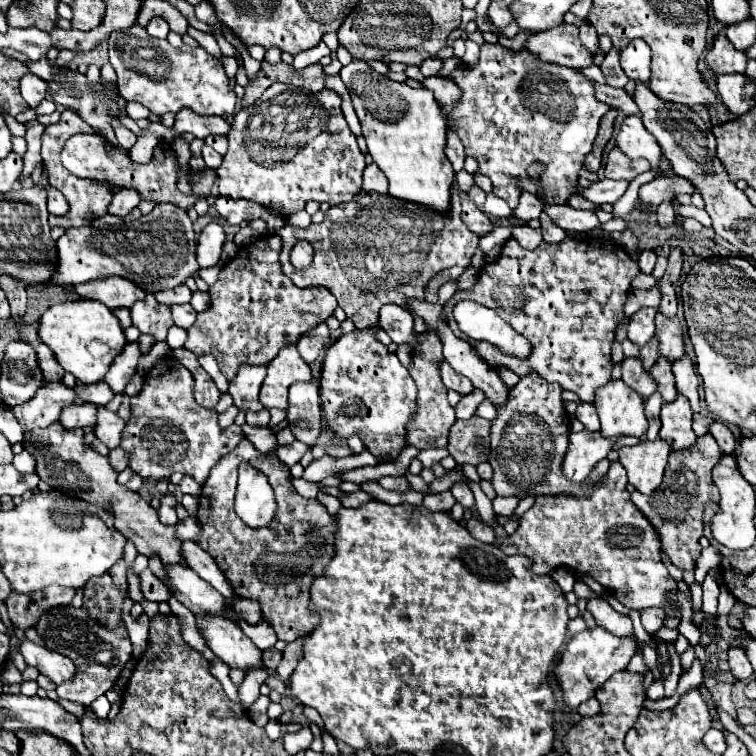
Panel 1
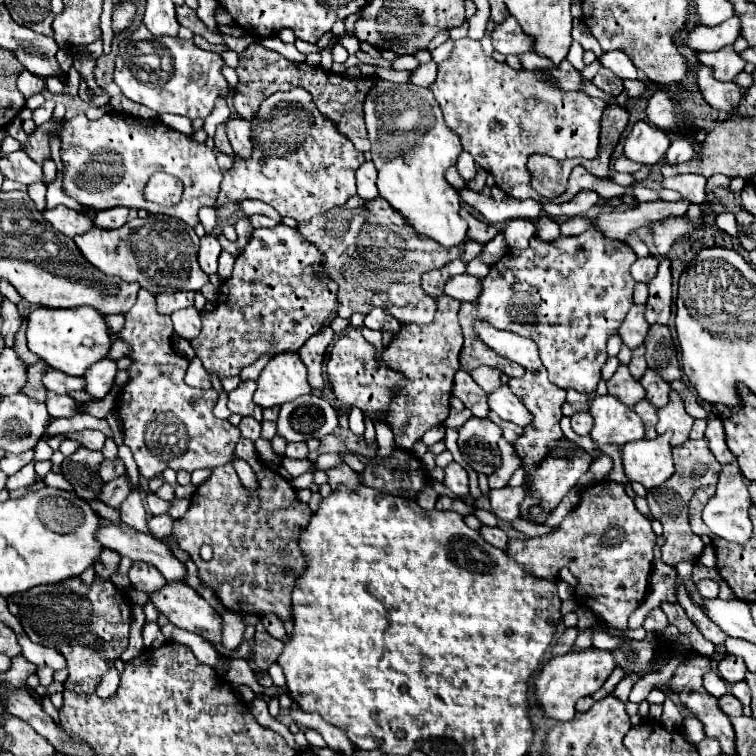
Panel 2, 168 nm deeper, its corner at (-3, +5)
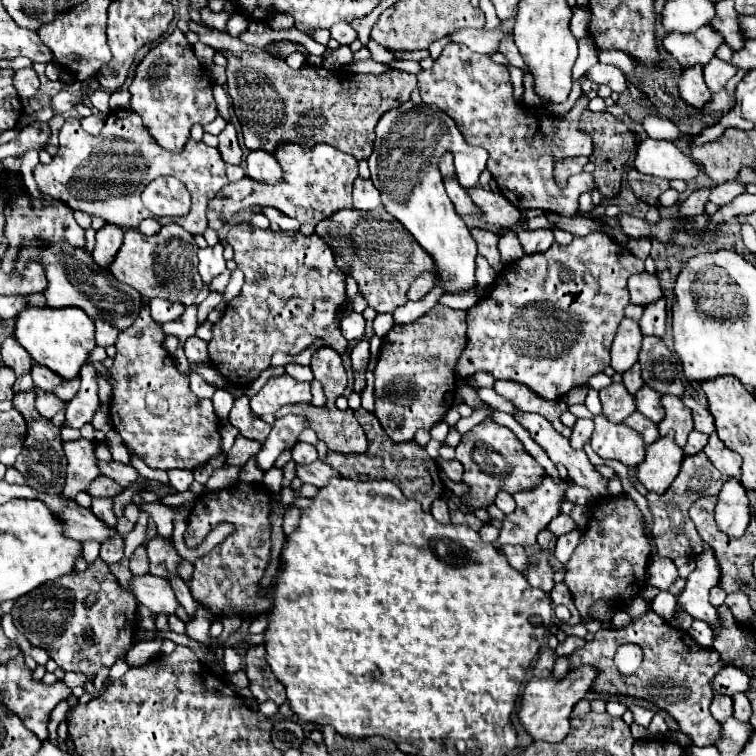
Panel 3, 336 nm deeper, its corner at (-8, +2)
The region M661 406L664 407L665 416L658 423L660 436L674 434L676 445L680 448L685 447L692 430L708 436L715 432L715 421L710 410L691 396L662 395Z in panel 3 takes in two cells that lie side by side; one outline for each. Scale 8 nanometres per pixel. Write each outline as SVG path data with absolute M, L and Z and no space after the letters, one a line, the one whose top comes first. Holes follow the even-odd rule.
M670 394L662 395L661 406L664 407L665 416L658 423L660 436L664 437L672 433L676 445L684 448L688 434L692 432L694 427L692 411L687 406L684 406L681 396L672 396Z
M686 395L681 396L681 401L684 406L687 406L692 411L693 417L693 430L701 431L701 433L711 435L715 432L715 421L713 415L711 415L710 410L705 409L698 401Z

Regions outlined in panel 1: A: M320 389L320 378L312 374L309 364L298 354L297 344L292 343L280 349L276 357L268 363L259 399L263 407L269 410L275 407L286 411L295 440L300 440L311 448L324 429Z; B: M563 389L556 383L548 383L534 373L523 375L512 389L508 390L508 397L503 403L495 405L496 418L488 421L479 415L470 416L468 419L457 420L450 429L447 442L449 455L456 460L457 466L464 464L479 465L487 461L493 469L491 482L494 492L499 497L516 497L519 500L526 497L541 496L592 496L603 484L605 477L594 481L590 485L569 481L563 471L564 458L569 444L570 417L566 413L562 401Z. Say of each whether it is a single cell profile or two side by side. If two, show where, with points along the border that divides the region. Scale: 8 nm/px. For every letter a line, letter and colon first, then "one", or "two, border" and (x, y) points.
A: two, border (312, 374), (307, 380), (297, 380), (288, 389), (286, 411)
B: two, border (491, 422), (488, 441), (487, 460)

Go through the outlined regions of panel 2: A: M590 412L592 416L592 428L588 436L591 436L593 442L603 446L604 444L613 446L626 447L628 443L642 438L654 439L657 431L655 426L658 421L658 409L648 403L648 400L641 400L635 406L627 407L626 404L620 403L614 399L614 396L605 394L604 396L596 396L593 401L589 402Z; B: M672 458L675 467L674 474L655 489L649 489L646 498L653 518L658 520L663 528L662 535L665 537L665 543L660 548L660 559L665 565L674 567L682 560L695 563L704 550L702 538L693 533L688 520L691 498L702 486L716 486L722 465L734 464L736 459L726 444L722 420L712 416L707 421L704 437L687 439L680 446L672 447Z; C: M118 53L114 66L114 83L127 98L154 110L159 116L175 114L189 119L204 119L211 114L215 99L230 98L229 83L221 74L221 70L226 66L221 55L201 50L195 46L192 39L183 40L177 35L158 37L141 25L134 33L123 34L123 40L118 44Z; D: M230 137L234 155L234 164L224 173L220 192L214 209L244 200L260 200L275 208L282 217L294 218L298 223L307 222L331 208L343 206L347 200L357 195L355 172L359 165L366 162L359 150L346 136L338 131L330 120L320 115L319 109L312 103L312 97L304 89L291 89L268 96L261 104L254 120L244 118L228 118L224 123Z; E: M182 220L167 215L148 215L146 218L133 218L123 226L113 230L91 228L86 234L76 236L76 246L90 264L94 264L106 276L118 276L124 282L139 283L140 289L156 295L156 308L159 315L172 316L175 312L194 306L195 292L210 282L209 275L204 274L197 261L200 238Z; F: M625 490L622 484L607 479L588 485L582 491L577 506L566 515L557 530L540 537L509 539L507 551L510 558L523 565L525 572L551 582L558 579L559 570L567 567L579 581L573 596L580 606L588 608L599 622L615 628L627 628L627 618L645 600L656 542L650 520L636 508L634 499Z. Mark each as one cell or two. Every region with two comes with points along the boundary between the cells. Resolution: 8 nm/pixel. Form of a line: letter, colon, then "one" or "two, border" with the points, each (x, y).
A: two, border (632, 407), (631, 409), (643, 424), (646, 437)
B: two, border (703, 437), (706, 439), (707, 448), (711, 454), (722, 464)
C: one
D: two, border (250, 121), (252, 137), (250, 157), (243, 159), (235, 156)
E: two, border (194, 292), (191, 290), (181, 290), (173, 294), (156, 295)
F: one

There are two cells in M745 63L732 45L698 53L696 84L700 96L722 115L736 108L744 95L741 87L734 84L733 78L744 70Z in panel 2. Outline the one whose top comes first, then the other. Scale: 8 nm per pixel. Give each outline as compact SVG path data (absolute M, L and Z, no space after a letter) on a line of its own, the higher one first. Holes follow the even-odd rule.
M732 45L717 51L704 51L698 53L698 64L711 68L712 75L719 82L731 82L736 74L744 70L746 62L733 50Z
M703 64L697 66L697 87L703 101L711 108L718 110L722 115L727 115L739 104L744 91L740 86L731 82L719 82L712 75L711 68Z

